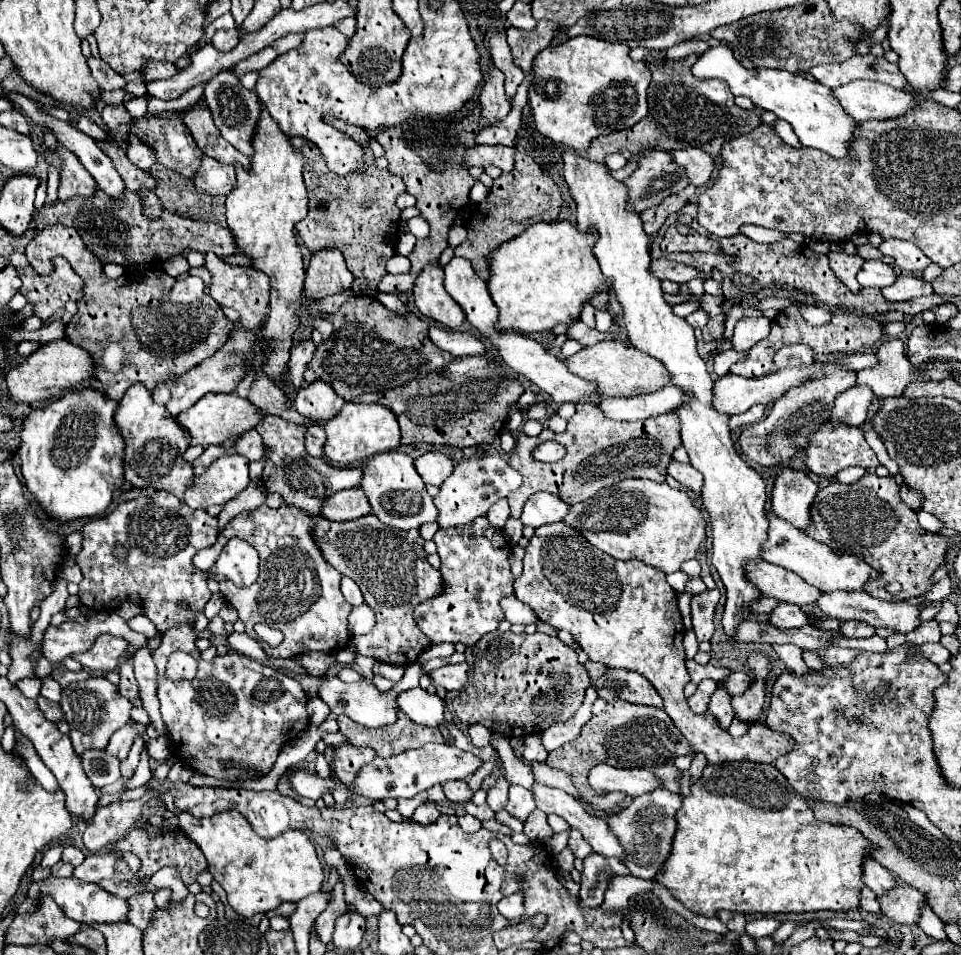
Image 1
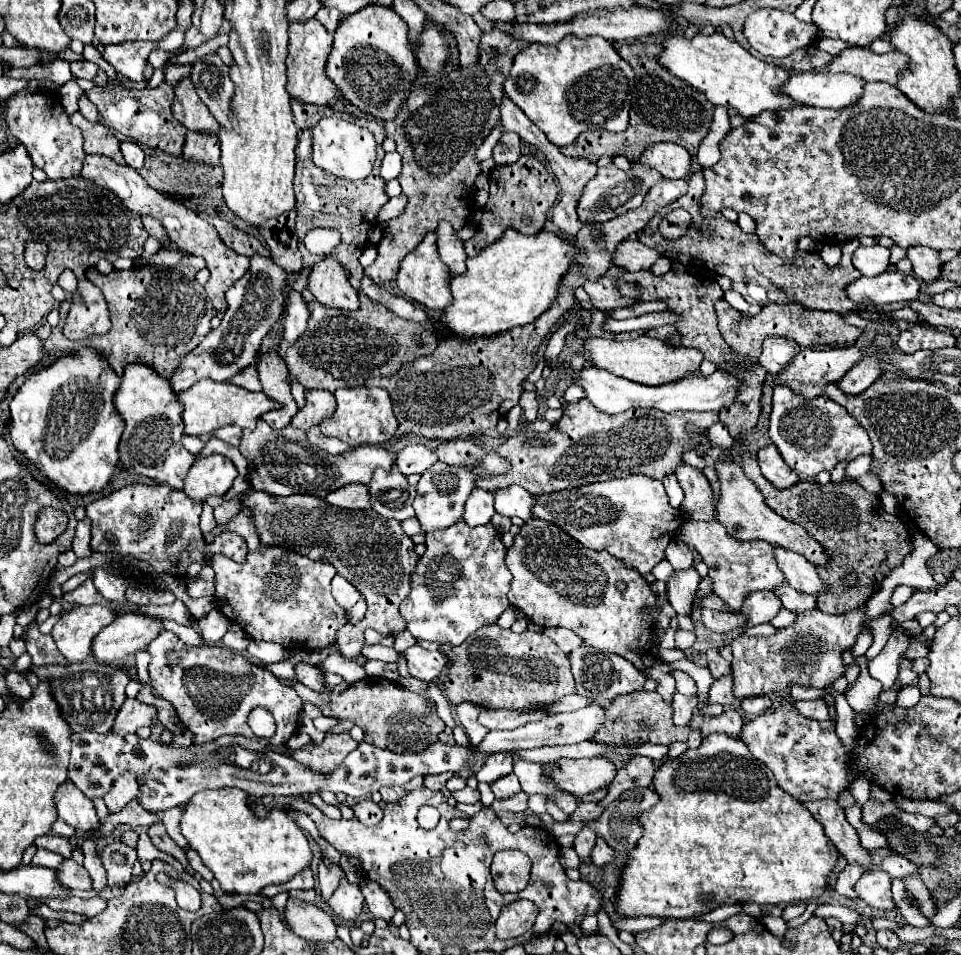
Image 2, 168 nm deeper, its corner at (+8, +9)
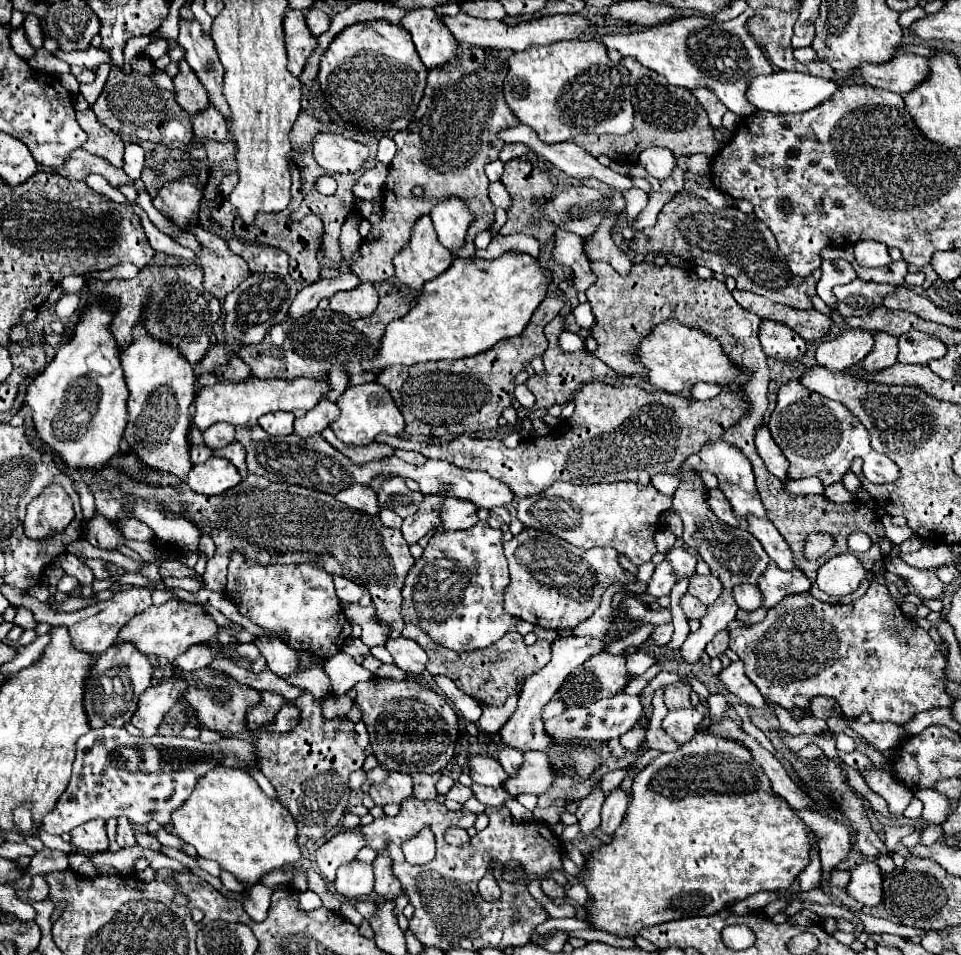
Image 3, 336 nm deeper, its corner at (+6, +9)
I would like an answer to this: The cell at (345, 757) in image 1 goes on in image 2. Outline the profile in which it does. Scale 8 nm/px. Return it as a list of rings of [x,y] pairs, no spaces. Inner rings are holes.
[[[347,732],[337,736],[325,734],[325,740],[321,746],[309,744],[289,752],[289,756],[295,756],[295,760],[303,760],[303,764],[311,764],[311,768],[315,768],[317,772],[331,772],[331,768],[339,766],[343,758],[357,746],[359,744]]]

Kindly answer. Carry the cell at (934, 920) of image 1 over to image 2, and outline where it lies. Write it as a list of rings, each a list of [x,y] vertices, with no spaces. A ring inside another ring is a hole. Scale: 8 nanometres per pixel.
[[[891,854],[883,860],[883,870],[887,870],[889,876],[901,878],[901,880],[905,880],[907,876],[919,874],[919,868],[915,864],[911,864],[909,860],[905,860],[903,856],[897,856],[897,854]]]

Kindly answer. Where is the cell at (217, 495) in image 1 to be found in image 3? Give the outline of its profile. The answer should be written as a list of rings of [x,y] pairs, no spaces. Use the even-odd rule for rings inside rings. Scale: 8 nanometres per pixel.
[[[209,458],[203,464],[197,464],[187,474],[187,484],[193,492],[215,496],[221,494],[241,482],[237,468],[225,458]]]

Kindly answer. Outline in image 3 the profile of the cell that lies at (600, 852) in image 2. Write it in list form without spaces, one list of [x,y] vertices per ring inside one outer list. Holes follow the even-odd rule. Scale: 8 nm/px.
[[[617,786],[615,790],[611,790],[607,794],[603,810],[601,810],[601,830],[603,830],[603,834],[611,834],[611,832],[617,830],[617,826],[625,818],[627,804],[629,804],[629,796],[625,794],[625,790],[621,786]]]

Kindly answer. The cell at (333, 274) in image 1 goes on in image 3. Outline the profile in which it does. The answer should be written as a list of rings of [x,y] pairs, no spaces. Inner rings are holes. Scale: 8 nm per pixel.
[[[367,282],[367,284],[361,284],[359,288],[353,288],[347,292],[337,292],[331,298],[329,308],[333,312],[341,312],[353,320],[359,320],[359,318],[371,316],[377,308],[377,302],[379,302],[377,290],[373,288],[371,282]]]

